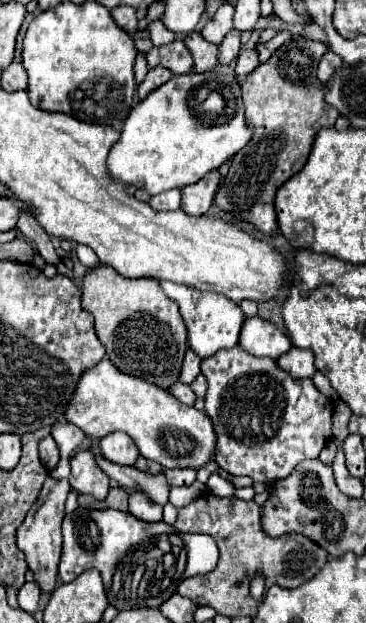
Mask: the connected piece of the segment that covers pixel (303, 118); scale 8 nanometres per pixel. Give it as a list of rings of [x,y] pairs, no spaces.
[[[293,36],[265,64],[257,66],[247,76],[247,80],[241,84],[243,104],[245,104],[245,112],[247,112],[247,122],[253,128],[253,138],[249,140],[249,144],[243,150],[239,150],[233,156],[229,176],[225,178],[225,184],[219,186],[215,204],[225,212],[231,212],[243,220],[249,220],[265,234],[277,232],[277,216],[275,216],[275,206],[273,206],[275,190],[305,166],[317,132],[323,126],[333,126],[335,120],[339,118],[339,112],[323,100],[325,86],[315,78],[319,58],[325,54],[325,50],[327,50],[327,44],[323,44],[323,42]]]

